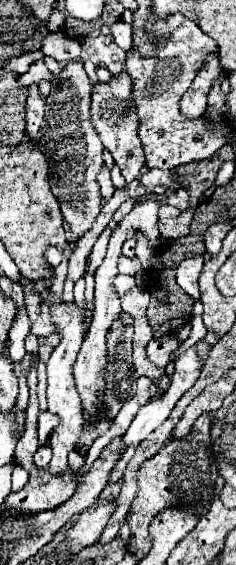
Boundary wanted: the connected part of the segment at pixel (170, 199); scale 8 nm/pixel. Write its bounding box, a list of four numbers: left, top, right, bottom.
[164,188,188,208]

